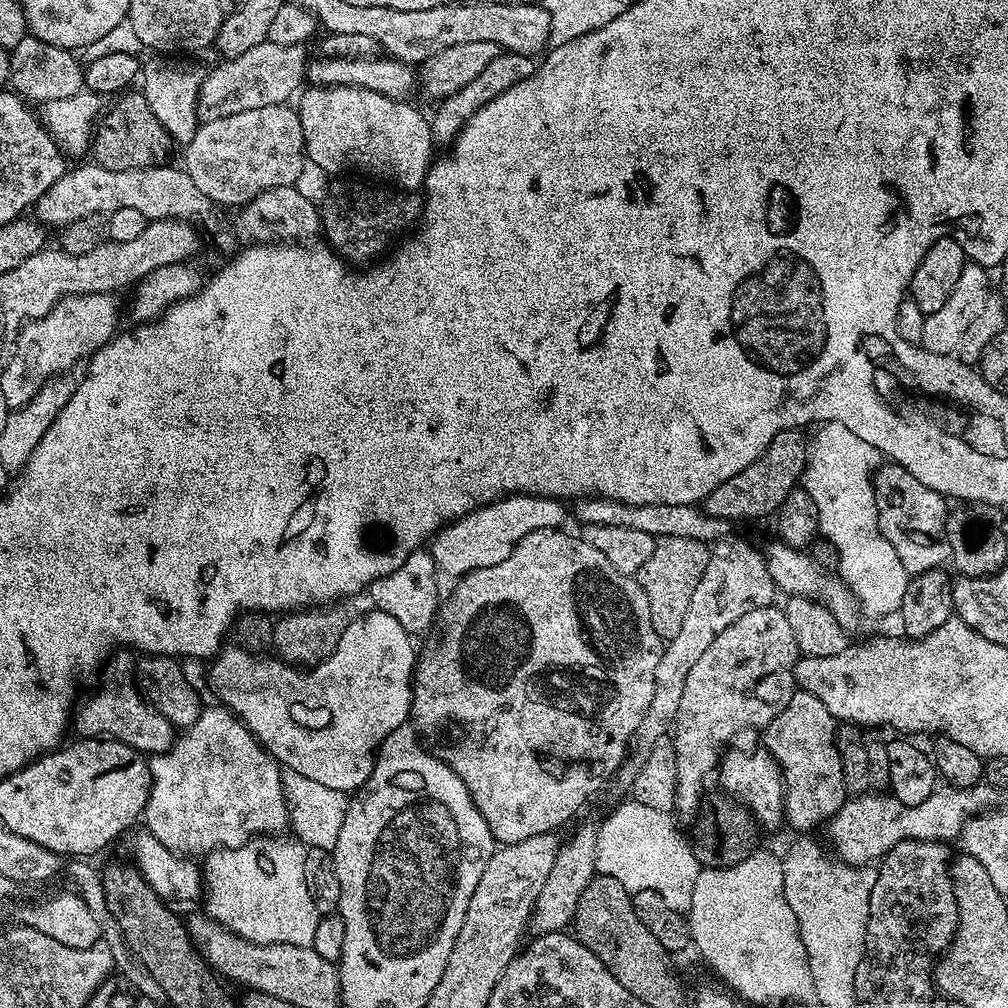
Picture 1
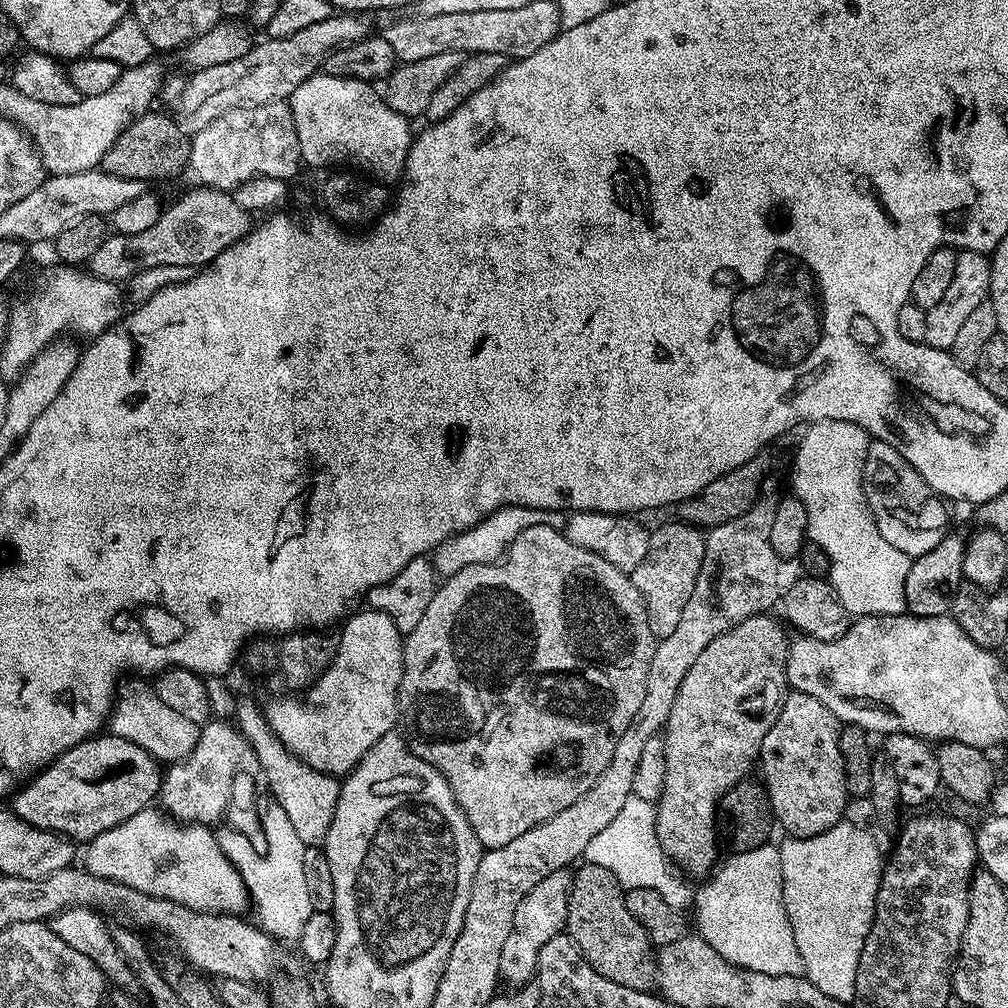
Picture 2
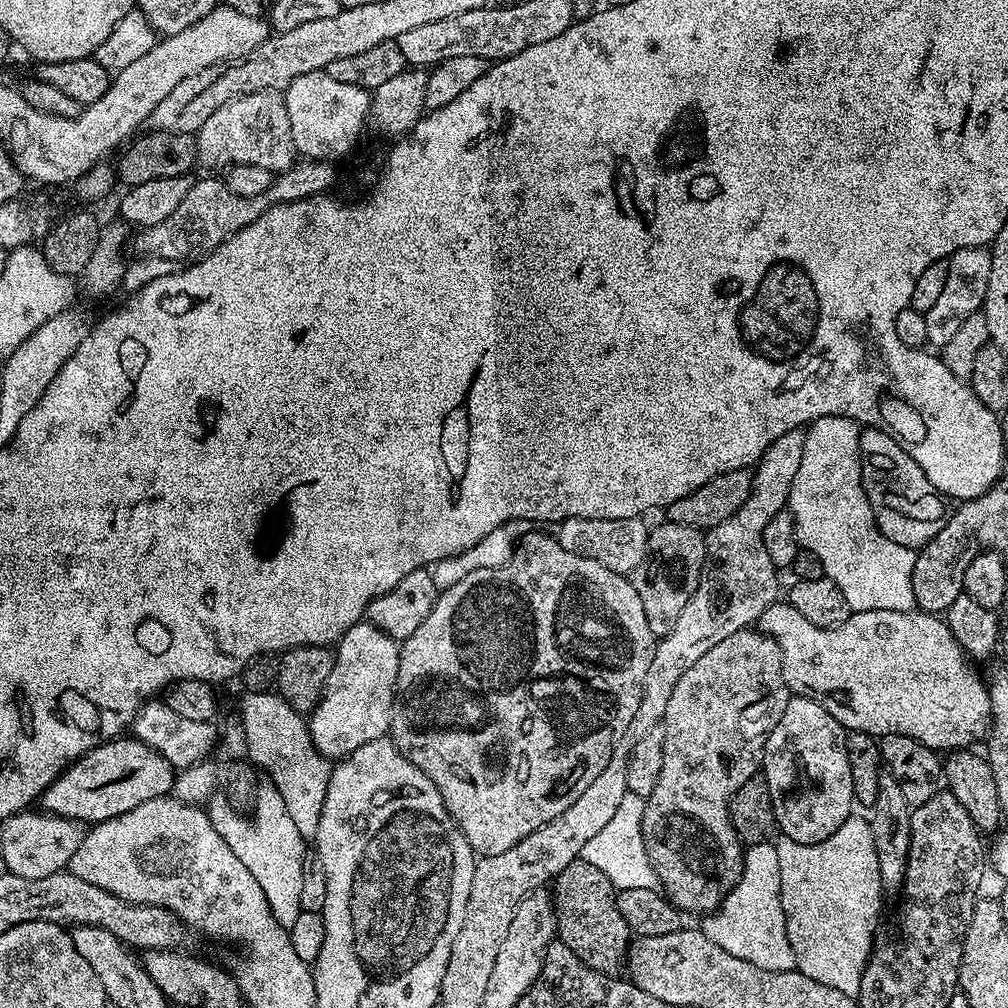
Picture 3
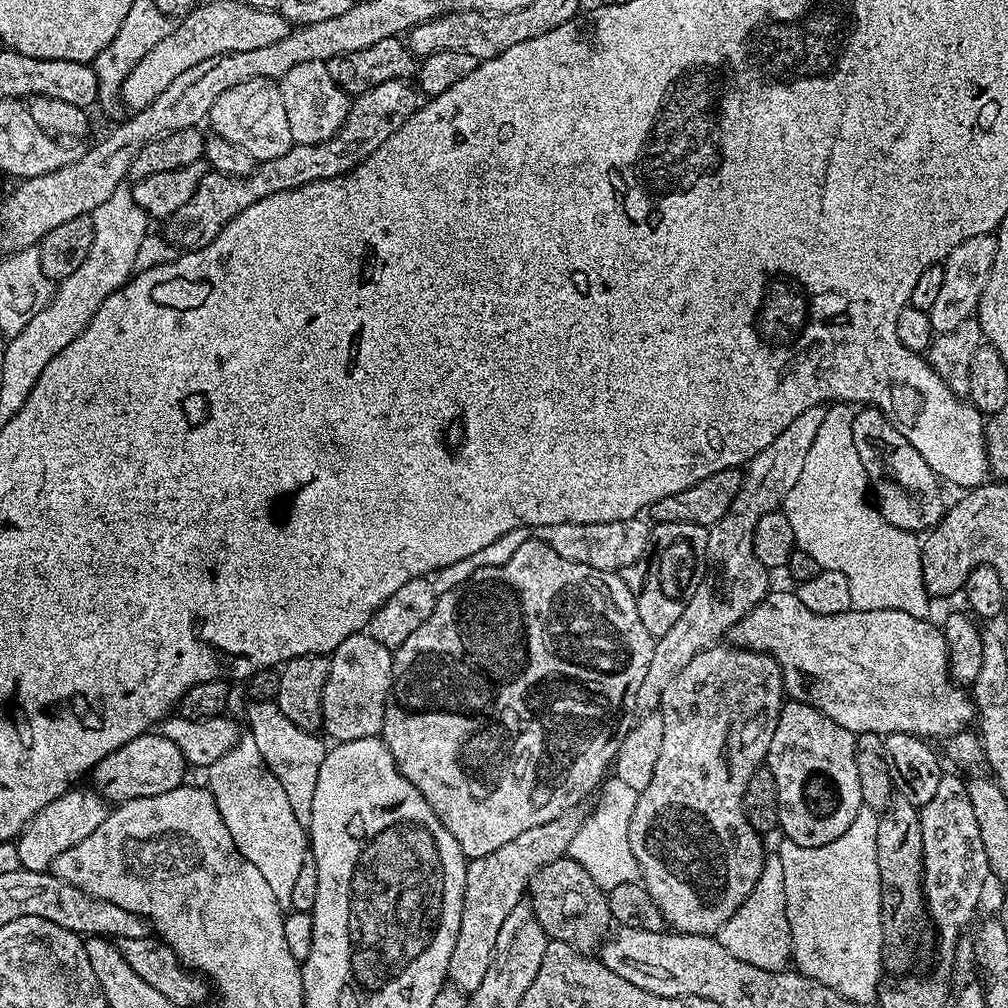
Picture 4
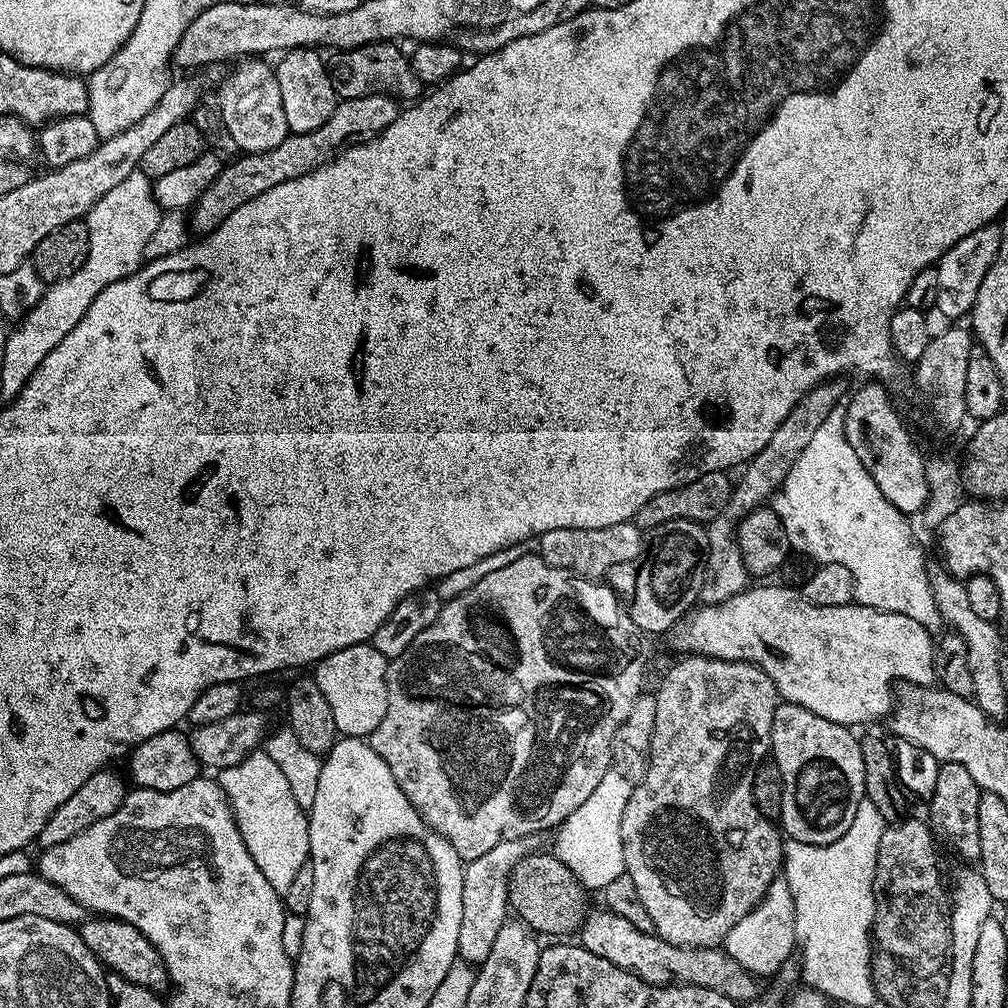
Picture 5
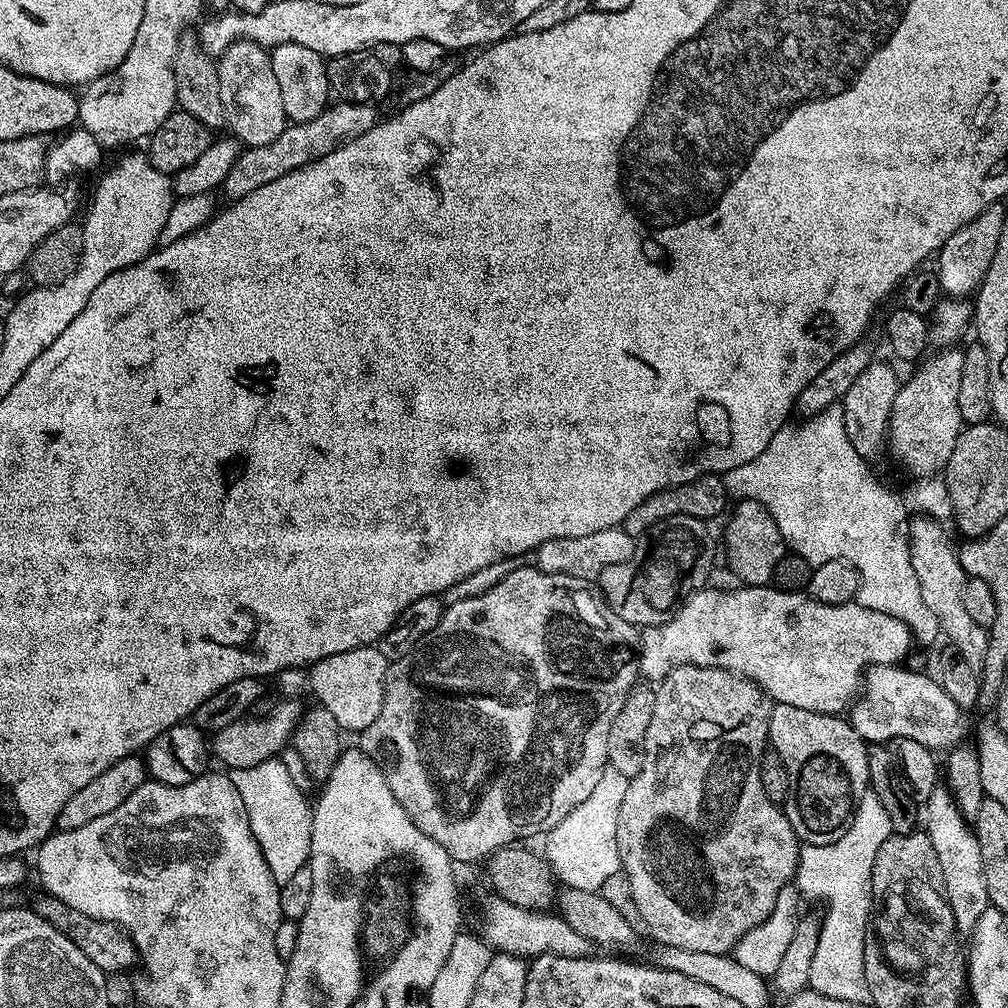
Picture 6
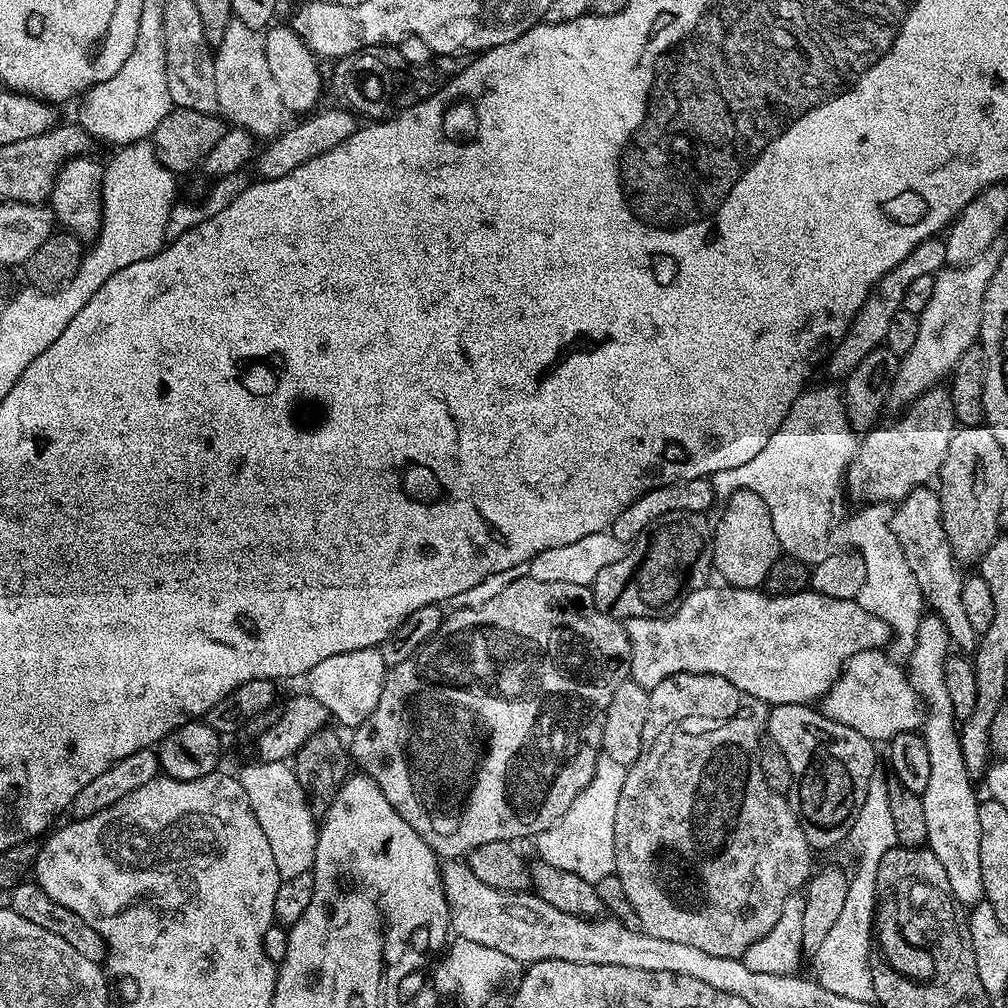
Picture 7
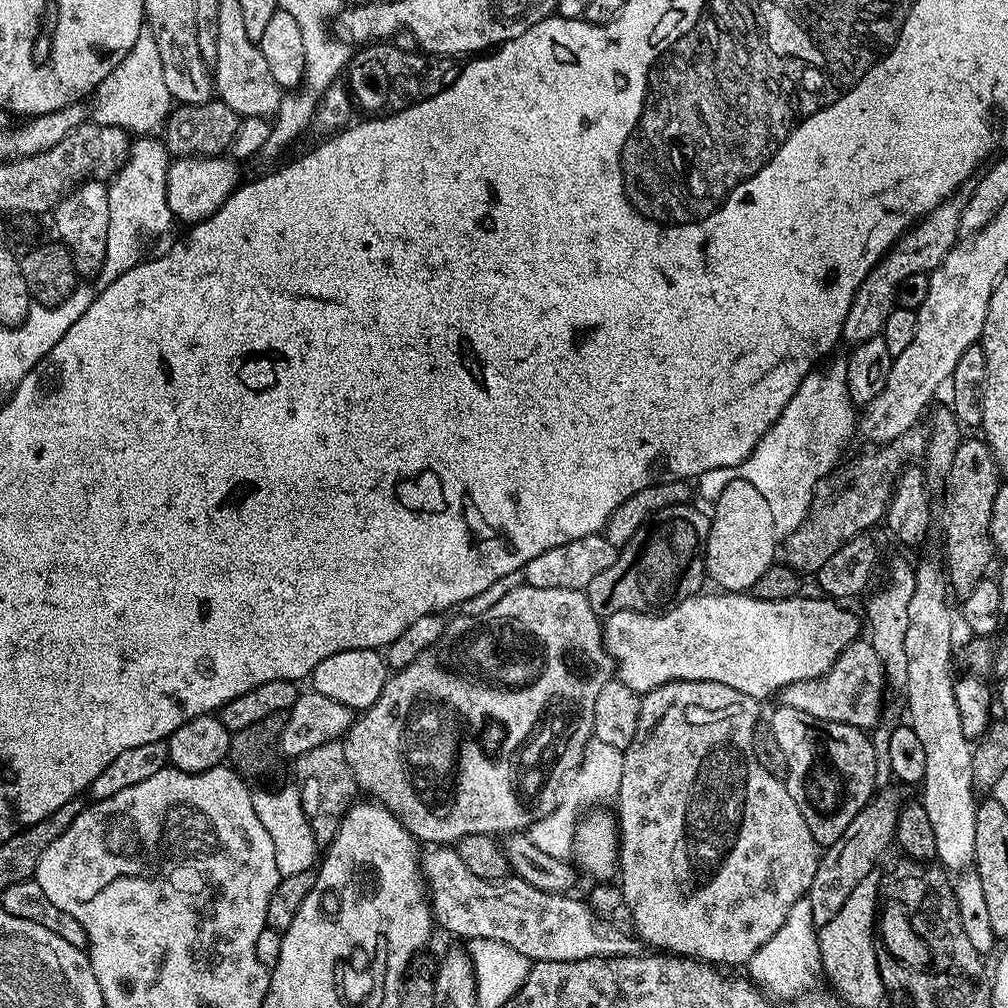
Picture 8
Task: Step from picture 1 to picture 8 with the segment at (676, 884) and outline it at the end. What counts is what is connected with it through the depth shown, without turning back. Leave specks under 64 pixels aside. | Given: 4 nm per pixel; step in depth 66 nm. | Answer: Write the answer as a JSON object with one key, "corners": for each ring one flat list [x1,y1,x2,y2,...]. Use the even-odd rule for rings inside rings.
{"corners":[[595,736,589,740,584,751,583,760,578,769,578,776,582,778,582,786,578,790,579,796,561,795,560,804,554,812,532,824,528,830,531,841,538,850,545,851,551,857,558,859,569,859,574,850,576,825,579,824,583,810,582,808,594,808,606,800,613,801,620,791,622,780,622,762,624,753,621,749,607,745]]}

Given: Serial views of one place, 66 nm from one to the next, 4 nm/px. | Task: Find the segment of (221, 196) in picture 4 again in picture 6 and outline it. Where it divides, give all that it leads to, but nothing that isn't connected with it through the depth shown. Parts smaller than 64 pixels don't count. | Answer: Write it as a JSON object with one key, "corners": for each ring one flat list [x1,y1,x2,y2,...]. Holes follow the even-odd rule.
{"corners":[[332,102,324,109,318,118,301,124,289,123,282,130,280,137,275,138,269,145,245,147,240,154,240,160,226,174,222,185,225,201,231,202,246,198,246,194,254,194,266,182,274,182,274,178,282,178,326,154,330,154,345,140,356,140,366,134,378,123,377,109,373,105,353,104,351,102]]}

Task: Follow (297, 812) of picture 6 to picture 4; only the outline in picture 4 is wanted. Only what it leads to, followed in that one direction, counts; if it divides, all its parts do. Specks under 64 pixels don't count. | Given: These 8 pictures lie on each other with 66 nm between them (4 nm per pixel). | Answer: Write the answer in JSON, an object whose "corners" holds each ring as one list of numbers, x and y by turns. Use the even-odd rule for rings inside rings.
{"corners":[[251,734,241,735,237,744,207,768,206,776,206,787,212,793,218,812,222,814,222,822,226,822,226,830,230,830,230,838,234,838,234,846,247,860,254,862,254,866,258,866,258,874,266,878,266,886,274,890,274,898,278,898,282,906,290,905,290,894,294,891,298,873,302,871,304,857,309,855,310,841,305,825,294,818,294,810,286,798,286,790,282,790,282,782,278,782,270,766,266,766]]}

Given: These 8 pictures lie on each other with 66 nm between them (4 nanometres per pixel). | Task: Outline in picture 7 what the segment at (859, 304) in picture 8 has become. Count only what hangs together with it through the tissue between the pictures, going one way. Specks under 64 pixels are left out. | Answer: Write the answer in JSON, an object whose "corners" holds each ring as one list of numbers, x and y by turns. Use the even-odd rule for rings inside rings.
{"corners":[[940,238,923,240,903,262,894,266,894,270,890,270,881,278,872,295,866,298,866,302,862,302,858,314,852,319,852,325,846,330,844,337,837,342,831,354,828,355,826,369,828,368,829,374,837,380,836,382,847,378,854,370,854,366,858,366,858,362,862,362,866,354,870,354,870,350,881,347,885,343,886,333,890,331,890,321,893,320,894,314,898,314,903,309,906,290,910,290,910,282,941,271,945,264,944,240]]}

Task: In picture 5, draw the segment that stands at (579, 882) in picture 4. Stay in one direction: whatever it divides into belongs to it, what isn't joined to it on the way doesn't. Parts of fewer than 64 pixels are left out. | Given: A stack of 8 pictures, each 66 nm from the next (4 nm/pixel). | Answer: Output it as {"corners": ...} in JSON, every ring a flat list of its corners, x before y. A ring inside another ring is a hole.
{"corners":[[537,851,514,866,509,876,508,902,511,911,527,924,532,932,545,932,552,936,548,938,568,938,571,937,568,936,571,932,572,935,579,933,584,925,584,917,590,911,590,896,569,866,564,865,551,851,544,851]]}

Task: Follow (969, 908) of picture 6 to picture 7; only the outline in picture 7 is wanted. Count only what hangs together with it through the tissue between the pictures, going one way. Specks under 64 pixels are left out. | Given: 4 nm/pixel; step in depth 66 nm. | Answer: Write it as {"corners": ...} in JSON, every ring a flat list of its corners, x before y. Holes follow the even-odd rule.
{"corners":[[935,614,925,615,918,626,914,650,907,658,906,671,926,709,922,735,926,751,930,753,930,783,922,799,926,806,927,847,938,854,938,862,942,862,946,870,946,882,950,882,952,897,957,905,971,906,984,899,980,861,982,826,978,826,980,800,972,789,974,778,966,770,966,762,962,762,958,721,952,713,950,693,946,690,944,664,949,655,950,641,946,626]]}

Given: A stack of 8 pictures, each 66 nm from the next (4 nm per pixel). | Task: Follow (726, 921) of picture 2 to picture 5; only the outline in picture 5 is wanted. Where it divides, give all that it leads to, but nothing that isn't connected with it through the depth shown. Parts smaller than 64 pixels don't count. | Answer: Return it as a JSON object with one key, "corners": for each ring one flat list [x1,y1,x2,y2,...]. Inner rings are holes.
{"corners":[[783,878,770,882,770,890,766,890,758,906,754,906,754,910,750,910,750,914,746,914,746,918,742,918,742,922,738,922,734,930,730,930,722,945,723,951,730,958,734,958,734,962,760,978,770,975,771,972,772,975,779,973,780,967,787,960,793,959,796,947,794,899]]}

